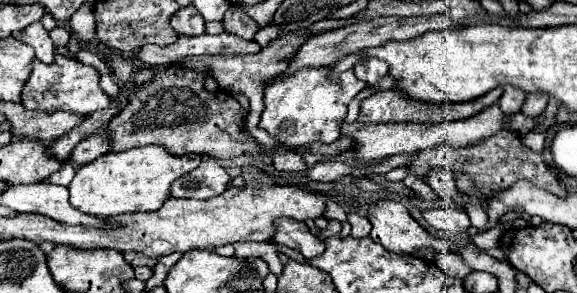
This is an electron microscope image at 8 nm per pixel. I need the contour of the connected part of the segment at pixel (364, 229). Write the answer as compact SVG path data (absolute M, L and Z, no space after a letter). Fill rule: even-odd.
M348 214L348 222L352 226L352 230L350 230L350 236L352 238L364 238L364 236L370 234L370 222L364 216Z

